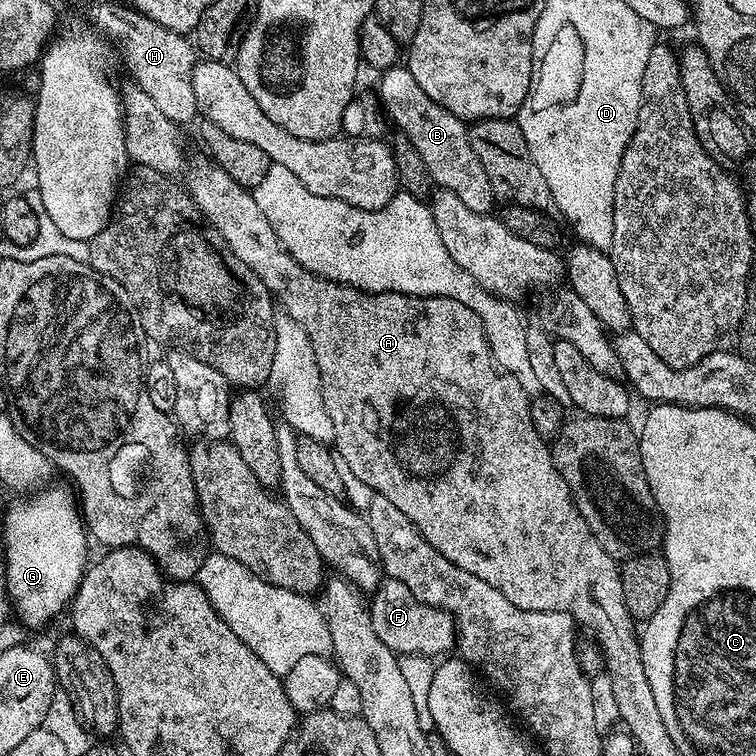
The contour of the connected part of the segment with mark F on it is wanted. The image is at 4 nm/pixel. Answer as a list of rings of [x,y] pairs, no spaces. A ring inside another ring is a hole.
[[[391,578],[381,579],[370,596],[370,611],[374,634],[390,646],[390,650],[401,657],[436,656],[443,657],[456,648],[456,622],[449,612],[423,604],[402,582]]]

